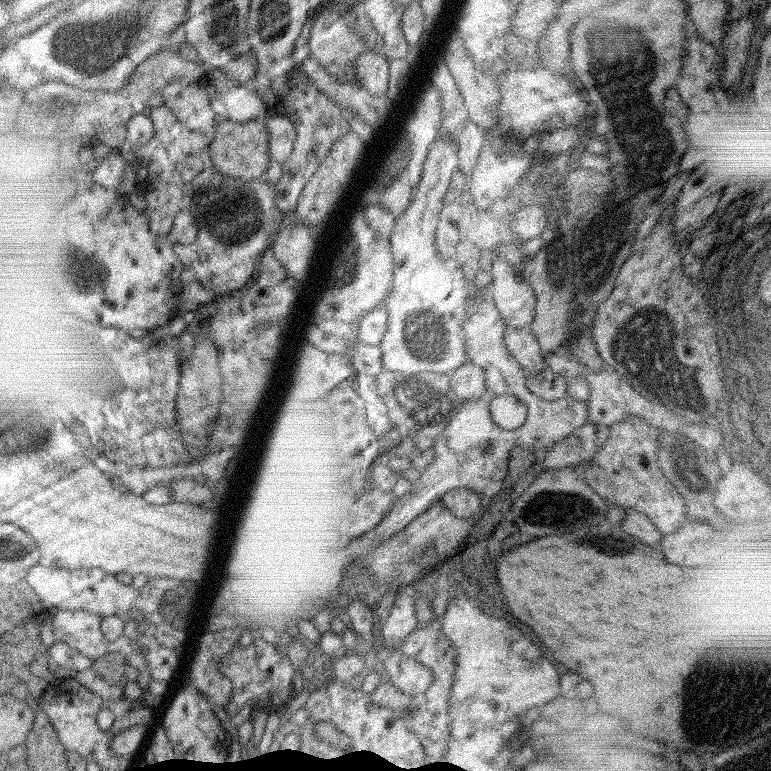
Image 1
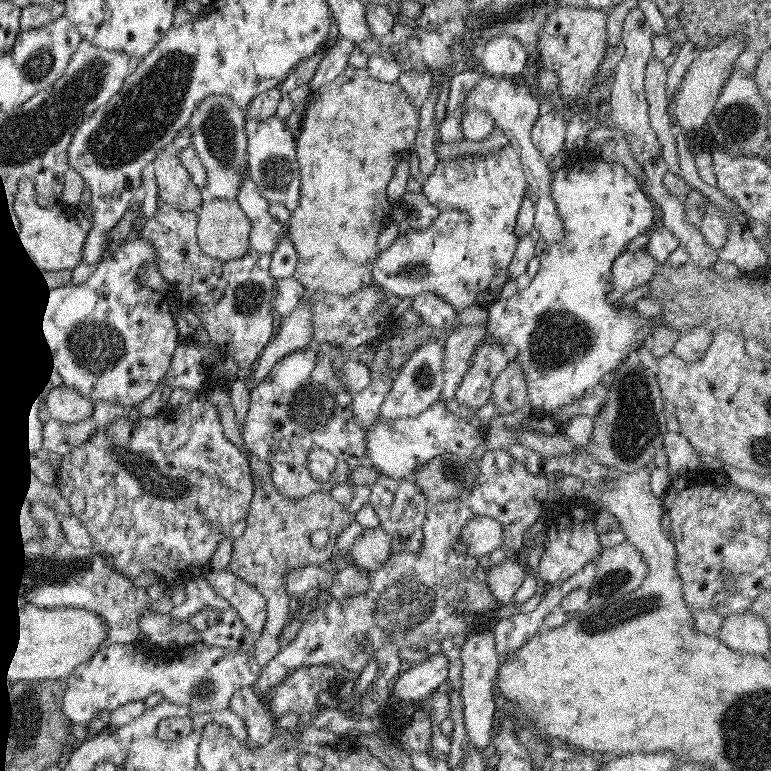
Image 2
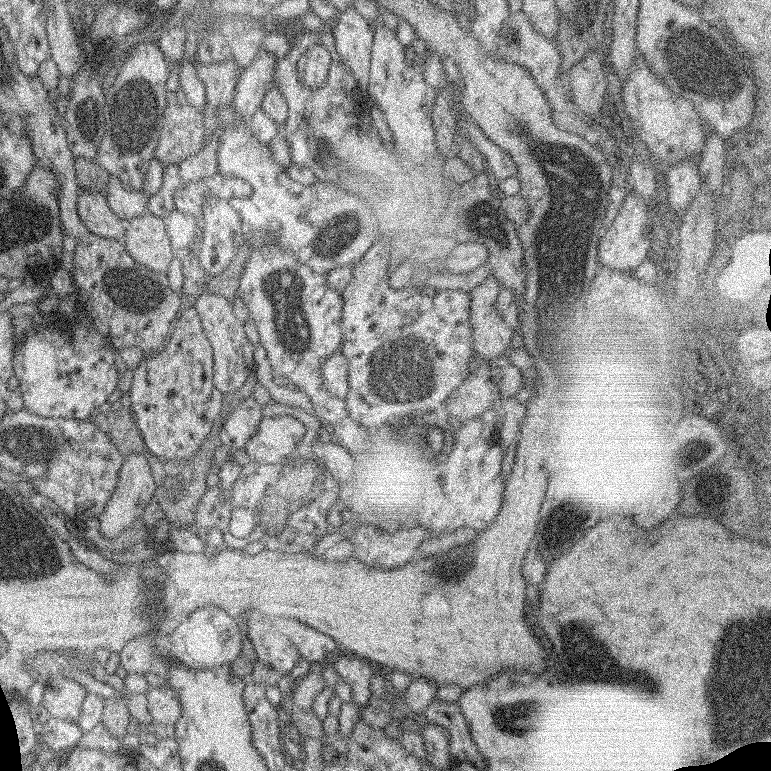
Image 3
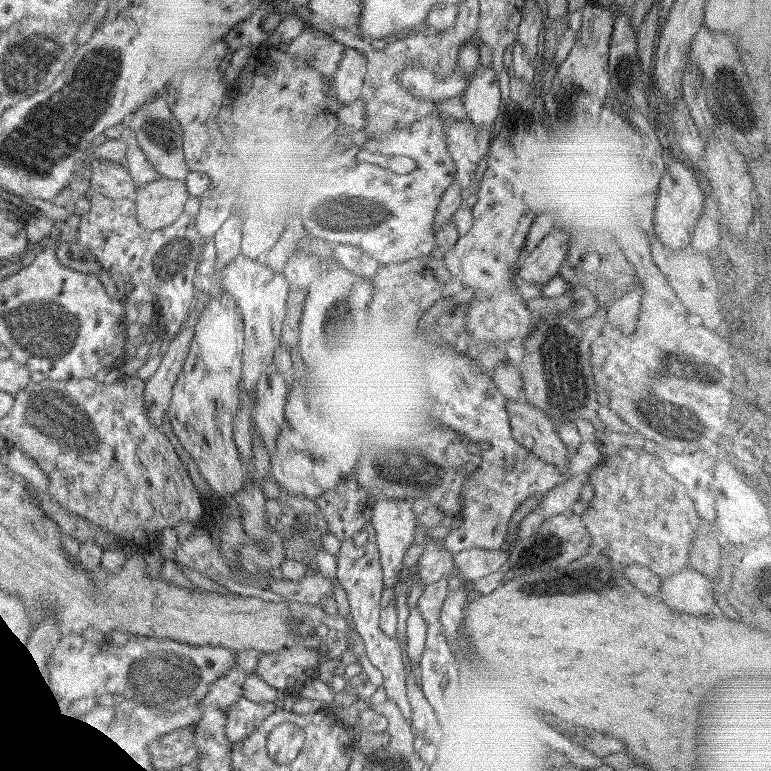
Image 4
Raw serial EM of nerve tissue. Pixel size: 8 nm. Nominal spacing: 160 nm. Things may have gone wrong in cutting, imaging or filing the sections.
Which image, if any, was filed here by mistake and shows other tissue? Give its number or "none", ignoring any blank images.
none

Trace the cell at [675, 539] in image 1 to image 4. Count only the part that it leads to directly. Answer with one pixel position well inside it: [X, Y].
[692, 593]

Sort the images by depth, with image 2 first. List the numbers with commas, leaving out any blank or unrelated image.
2, 4, 1, 3

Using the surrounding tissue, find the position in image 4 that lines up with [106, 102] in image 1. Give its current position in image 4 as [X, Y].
[48, 197]

